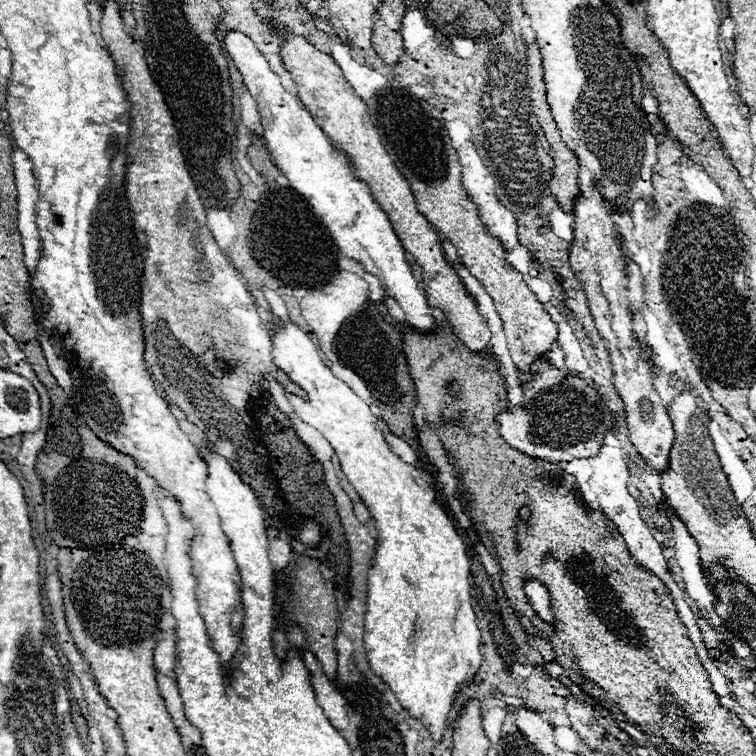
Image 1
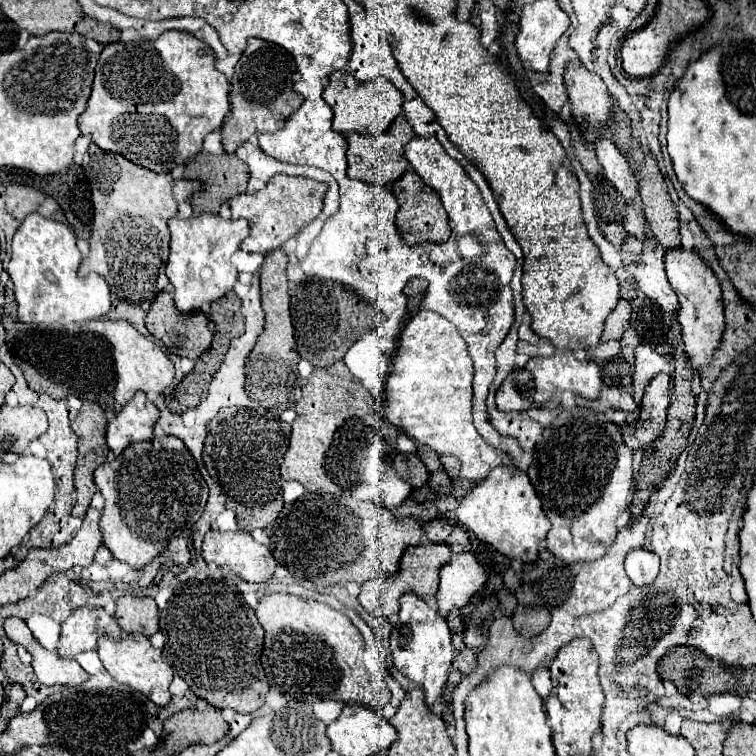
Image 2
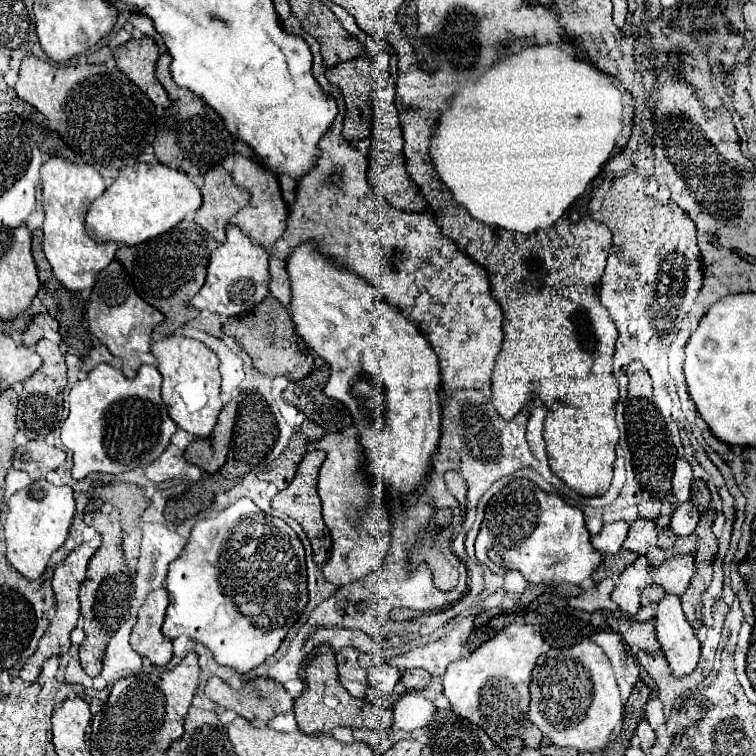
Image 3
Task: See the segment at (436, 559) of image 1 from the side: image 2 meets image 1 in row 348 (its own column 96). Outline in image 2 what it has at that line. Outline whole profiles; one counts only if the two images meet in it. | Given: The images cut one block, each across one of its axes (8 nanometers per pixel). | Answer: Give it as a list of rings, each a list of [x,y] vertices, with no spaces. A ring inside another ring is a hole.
[[[38,212],[24,218],[12,240],[12,258],[8,274],[14,282],[18,302],[18,320],[26,324],[68,324],[96,320],[110,310],[110,288],[98,274],[78,278],[82,256],[76,248],[76,234],[70,226],[48,220]]]

